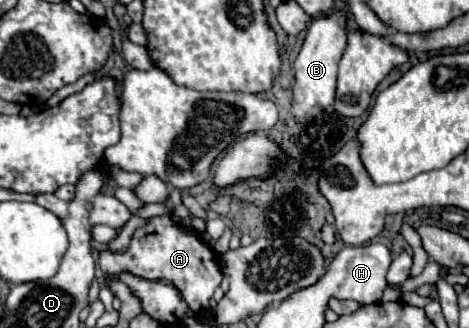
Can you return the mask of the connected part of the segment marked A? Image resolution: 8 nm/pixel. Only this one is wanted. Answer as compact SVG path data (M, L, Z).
M171 215L165 217L151 217L145 227L137 229L127 253L113 255L113 253L99 253L99 267L109 273L117 275L121 271L129 271L137 277L145 279L159 279L165 277L171 283L175 283L189 305L191 311L203 311L209 309L209 299L213 297L213 291L221 283L221 271L217 263L217 255L201 243L197 233L185 233L173 223Z

